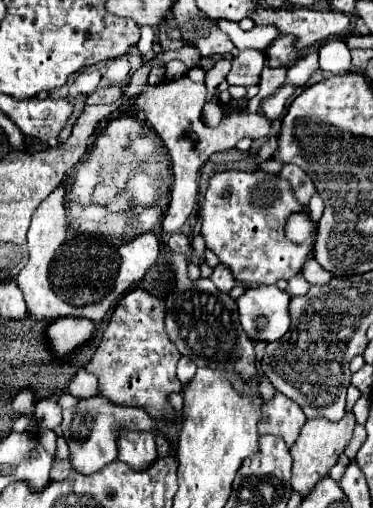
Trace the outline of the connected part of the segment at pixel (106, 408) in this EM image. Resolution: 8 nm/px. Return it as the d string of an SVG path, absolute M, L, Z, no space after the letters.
M98 395L92 399L78 401L78 405L74 405L72 409L64 409L60 427L70 449L68 459L72 463L72 469L80 475L92 475L94 471L100 471L104 465L118 459L116 435L120 435L120 431L152 431L156 423L142 407L122 409L120 405L114 405Z

